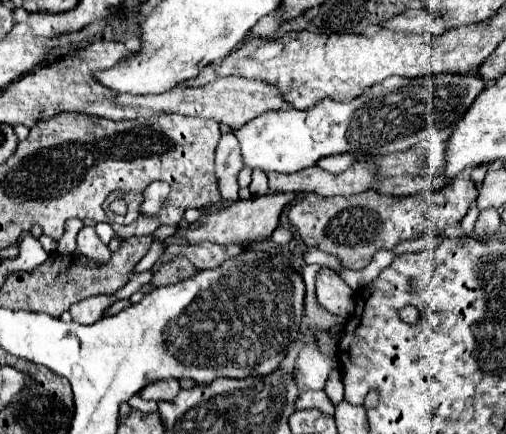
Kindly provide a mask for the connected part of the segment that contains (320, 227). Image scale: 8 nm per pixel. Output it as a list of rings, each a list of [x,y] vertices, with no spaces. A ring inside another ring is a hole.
[[[455,177],[439,191],[423,191],[411,197],[387,197],[383,193],[365,191],[351,197],[321,197],[307,193],[303,201],[289,211],[289,221],[297,227],[307,247],[317,247],[325,253],[337,255],[347,269],[363,269],[379,249],[393,249],[397,243],[417,239],[423,233],[443,233],[445,227],[461,221],[477,197],[473,179]]]

